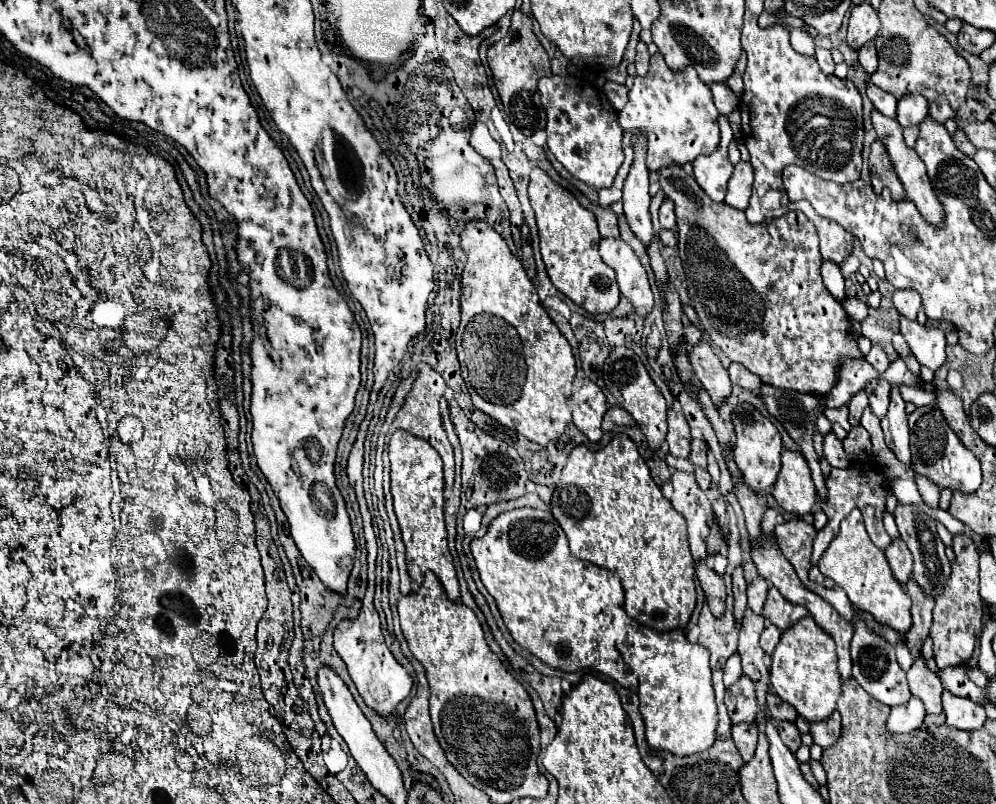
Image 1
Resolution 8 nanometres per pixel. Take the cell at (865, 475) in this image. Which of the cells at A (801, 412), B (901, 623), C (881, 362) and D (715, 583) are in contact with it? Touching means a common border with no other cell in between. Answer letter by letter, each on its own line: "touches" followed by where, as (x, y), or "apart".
A: touches (827, 490)
B: touches (867, 531)
C: apart
D: apart

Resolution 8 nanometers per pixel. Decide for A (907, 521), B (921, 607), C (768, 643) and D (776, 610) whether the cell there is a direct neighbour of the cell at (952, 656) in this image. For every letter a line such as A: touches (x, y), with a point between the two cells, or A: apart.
A: touches (946, 582)
B: touches (932, 617)
C: apart
D: apart

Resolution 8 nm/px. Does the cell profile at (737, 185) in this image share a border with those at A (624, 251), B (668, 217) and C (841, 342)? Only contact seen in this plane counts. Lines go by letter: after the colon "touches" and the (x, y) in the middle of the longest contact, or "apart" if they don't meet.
A: apart
B: apart
C: touches (733, 207)

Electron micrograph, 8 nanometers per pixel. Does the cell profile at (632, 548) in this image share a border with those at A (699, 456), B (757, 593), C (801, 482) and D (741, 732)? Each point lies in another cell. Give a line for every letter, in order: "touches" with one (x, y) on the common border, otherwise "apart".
A: apart
B: apart
C: apart
D: apart

